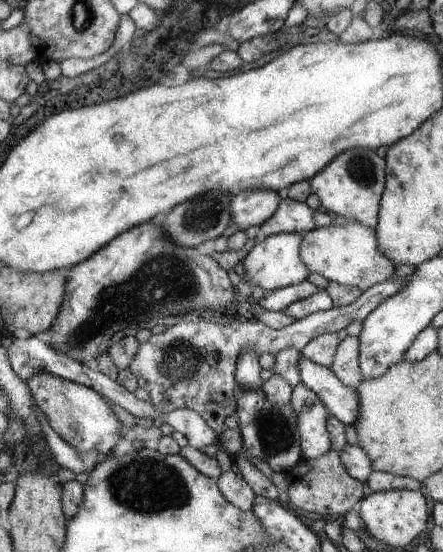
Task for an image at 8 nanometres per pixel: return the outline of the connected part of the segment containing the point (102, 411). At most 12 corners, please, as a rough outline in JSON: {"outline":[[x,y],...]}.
{"outline":[[49,373],[26,382],[79,454],[112,453],[122,423],[95,389]]}

